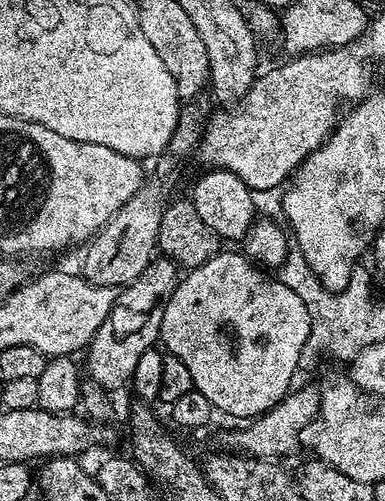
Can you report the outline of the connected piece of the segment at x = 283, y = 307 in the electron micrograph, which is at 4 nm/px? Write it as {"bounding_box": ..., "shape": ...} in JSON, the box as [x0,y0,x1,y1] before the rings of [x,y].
{"bounding_box":[159,253,310,420],"shape":[[[242,253],[215,254],[204,266],[188,270],[178,279],[175,291],[163,308],[159,325],[162,349],[177,356],[177,360],[189,368],[192,387],[199,390],[218,413],[220,410],[223,414],[243,418],[239,420],[257,418],[287,397],[295,372],[300,369],[298,356],[305,348],[310,332],[304,301],[292,288],[279,282],[278,277],[271,275],[270,278],[267,274],[270,273],[264,272]]]}

